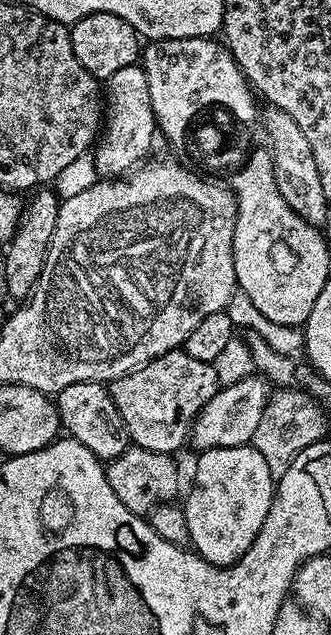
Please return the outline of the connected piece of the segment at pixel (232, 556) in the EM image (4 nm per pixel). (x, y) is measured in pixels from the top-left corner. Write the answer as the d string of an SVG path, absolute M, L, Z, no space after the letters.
M250 444L211 449L197 456L193 485L183 506L192 548L215 567L234 565L254 543L270 511L275 479L267 461Z

